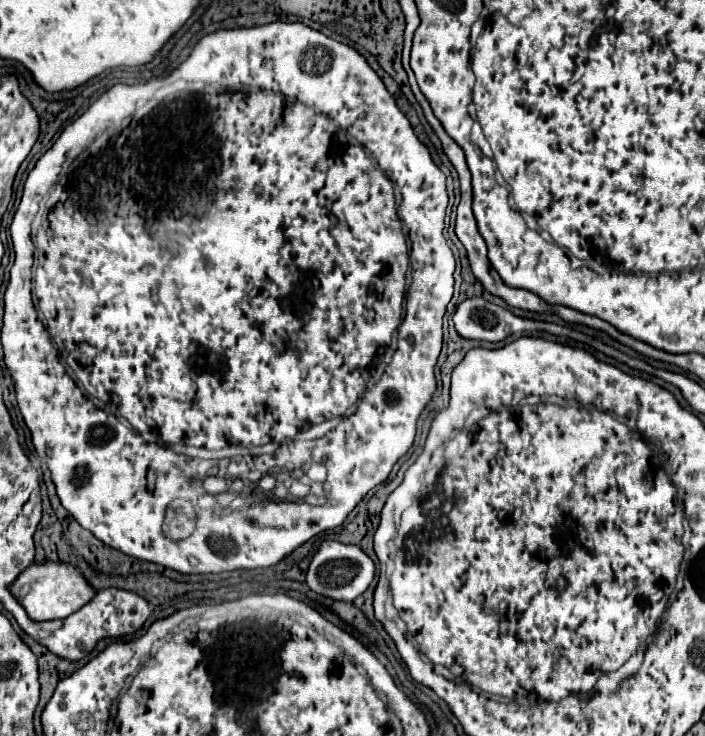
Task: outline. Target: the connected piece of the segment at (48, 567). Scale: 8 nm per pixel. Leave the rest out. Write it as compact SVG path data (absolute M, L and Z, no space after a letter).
M42 562L26 568L10 586L16 600L26 608L32 620L68 618L96 596L96 588L82 576L82 572L68 562Z

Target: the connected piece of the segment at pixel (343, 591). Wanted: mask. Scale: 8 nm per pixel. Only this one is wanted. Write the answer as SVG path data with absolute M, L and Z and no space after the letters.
M324 540L310 562L310 568L306 574L306 584L310 586L310 590L314 590L322 596L352 602L362 592L366 592L366 588L374 580L374 572L376 572L374 560L362 548L352 546L352 544L342 544L336 540Z

